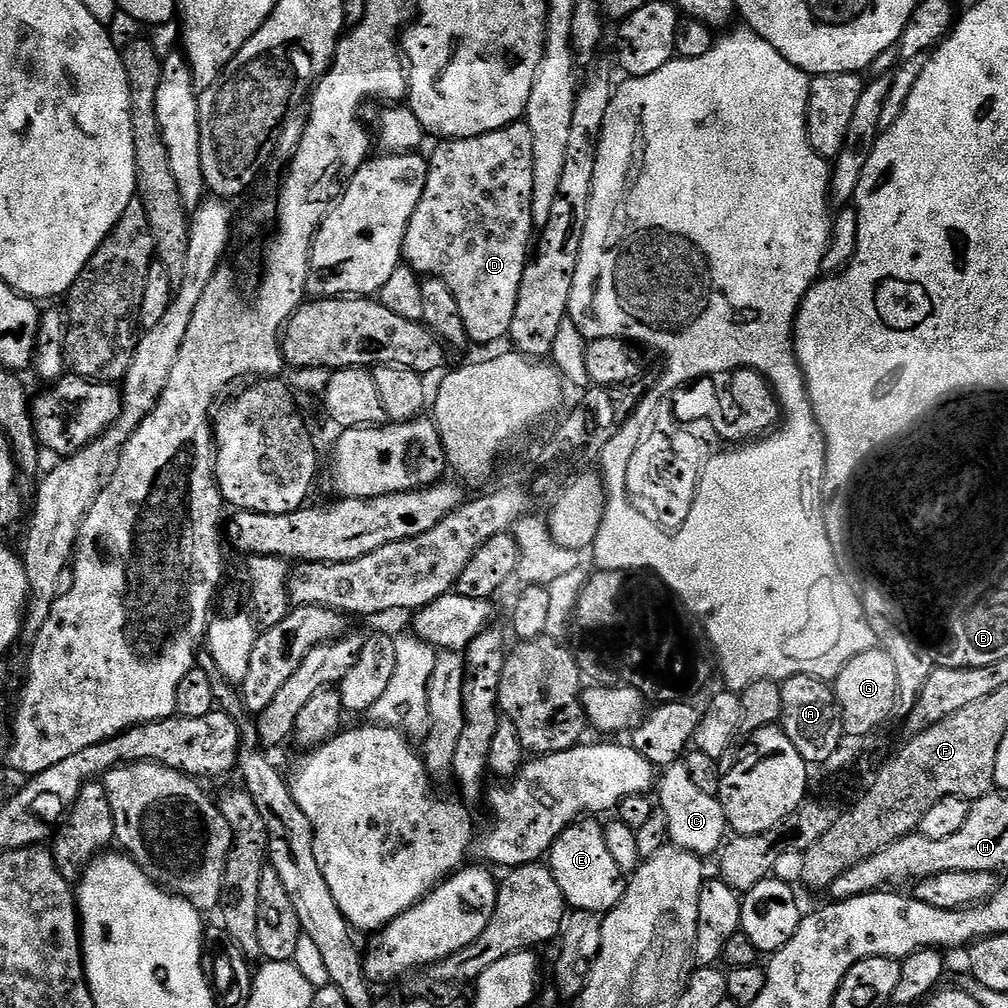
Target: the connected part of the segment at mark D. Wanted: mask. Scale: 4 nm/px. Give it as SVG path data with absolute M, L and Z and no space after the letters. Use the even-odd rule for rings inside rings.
M517 122L499 132L461 140L445 139L437 144L440 145L430 155L422 202L418 202L418 210L414 210L406 230L403 259L421 277L441 279L455 294L467 339L472 344L492 344L505 339L514 322L522 274L534 244L534 138L528 123Z

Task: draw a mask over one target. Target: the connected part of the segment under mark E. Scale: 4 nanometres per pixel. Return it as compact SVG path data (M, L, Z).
M584 818L572 824L566 831L552 843L550 853L550 867L554 878L564 894L564 899L569 905L578 911L592 911L599 914L607 914L622 902L626 887L625 873L621 872L618 862L614 862L614 854L610 854L610 846L606 846L604 828L596 825L592 818Z

